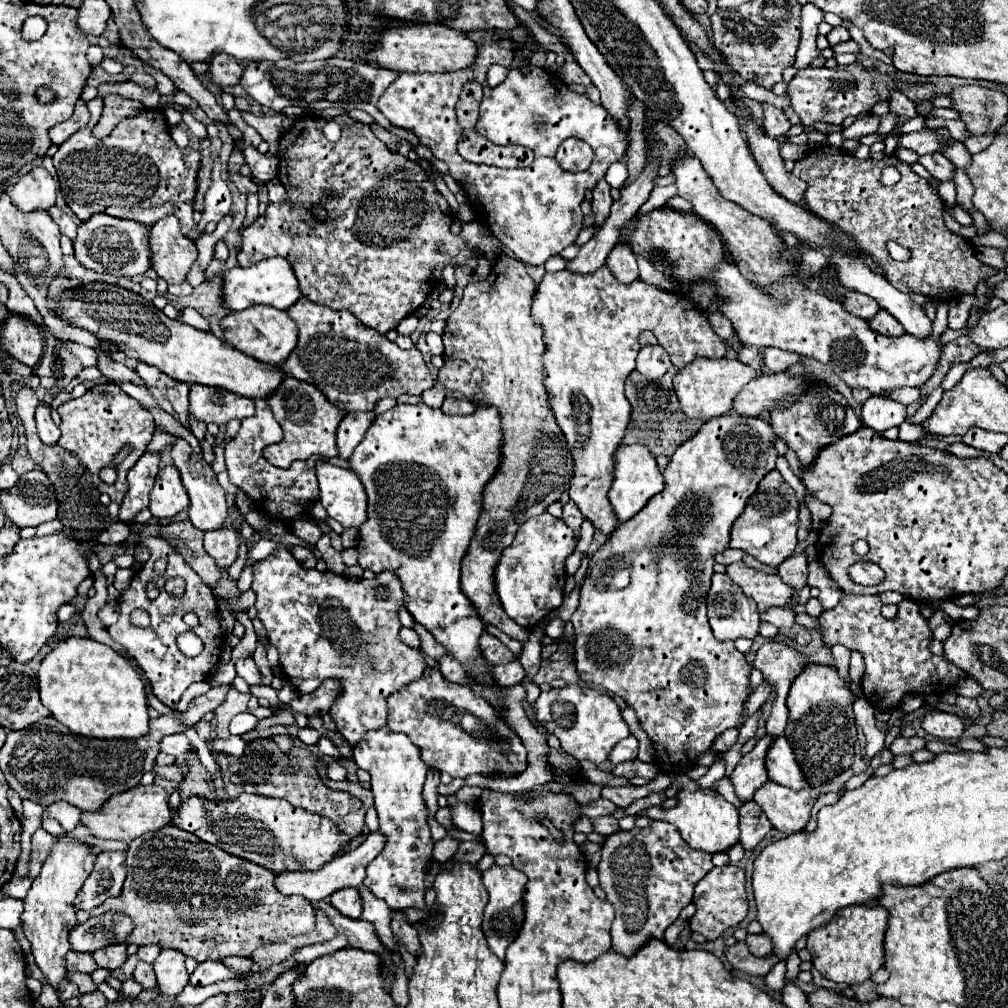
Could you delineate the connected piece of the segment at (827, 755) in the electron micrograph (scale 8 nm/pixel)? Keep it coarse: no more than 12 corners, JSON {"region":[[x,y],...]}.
{"region":[[826,664],[796,676],[786,740],[810,786],[854,762],[854,696]]}

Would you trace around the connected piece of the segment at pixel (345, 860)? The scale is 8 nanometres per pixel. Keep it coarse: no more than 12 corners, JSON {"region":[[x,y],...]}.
{"region":[[372,832],[356,850],[316,872],[280,872],[276,888],[324,900],[360,886],[384,846]]}

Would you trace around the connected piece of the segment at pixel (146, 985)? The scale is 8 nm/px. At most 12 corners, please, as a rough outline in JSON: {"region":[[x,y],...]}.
{"region":[[138,962],[134,980],[144,990],[154,990],[156,978],[152,964]]}

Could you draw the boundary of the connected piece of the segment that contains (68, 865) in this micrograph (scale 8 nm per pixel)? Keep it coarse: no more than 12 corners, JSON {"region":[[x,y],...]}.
{"region":[[56,844],[24,898],[24,936],[46,982],[68,972],[74,900],[94,856]]}

